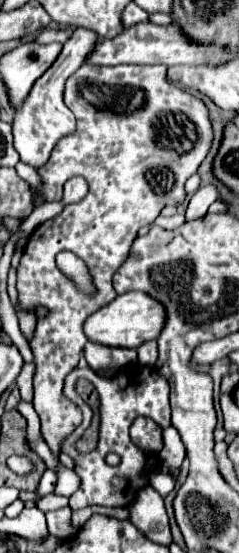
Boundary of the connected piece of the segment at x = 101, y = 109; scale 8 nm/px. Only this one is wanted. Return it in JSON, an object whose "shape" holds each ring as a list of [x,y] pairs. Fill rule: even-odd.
{"shape":[[[86,63],[68,79],[64,101],[68,109],[76,115],[76,131],[56,143],[48,165],[42,167],[42,171],[38,171],[44,181],[44,185],[38,191],[42,197],[46,197],[46,201],[60,201],[64,183],[76,175],[82,175],[88,181],[90,191],[82,201],[66,205],[56,219],[42,223],[30,235],[28,245],[20,259],[18,283],[16,283],[22,307],[34,311],[36,305],[44,305],[50,309],[50,315],[46,319],[38,319],[38,327],[34,337],[30,339],[30,347],[32,347],[34,363],[36,363],[34,409],[42,421],[42,437],[48,443],[54,457],[60,457],[64,439],[82,423],[80,407],[74,405],[68,397],[64,397],[62,387],[64,387],[66,375],[78,365],[82,349],[88,343],[88,337],[84,333],[84,321],[94,311],[108,305],[116,297],[116,291],[112,287],[112,275],[122,265],[122,261],[126,261],[126,255],[138,235],[138,229],[152,225],[164,207],[168,205],[176,207],[186,199],[184,183],[190,175],[198,171],[214,139],[210,113],[204,101],[176,87],[174,83],[170,83],[166,77],[166,67],[162,65],[98,67],[98,65]],[[162,121],[172,121],[172,129],[168,129],[168,125],[162,125]],[[154,125],[156,129],[158,127],[164,129],[162,141],[158,137],[158,131],[154,133]],[[60,251],[72,251],[88,263],[90,273],[94,277],[94,285],[98,289],[94,297],[82,295],[68,279],[64,281],[64,273],[60,273],[54,259]]]}

